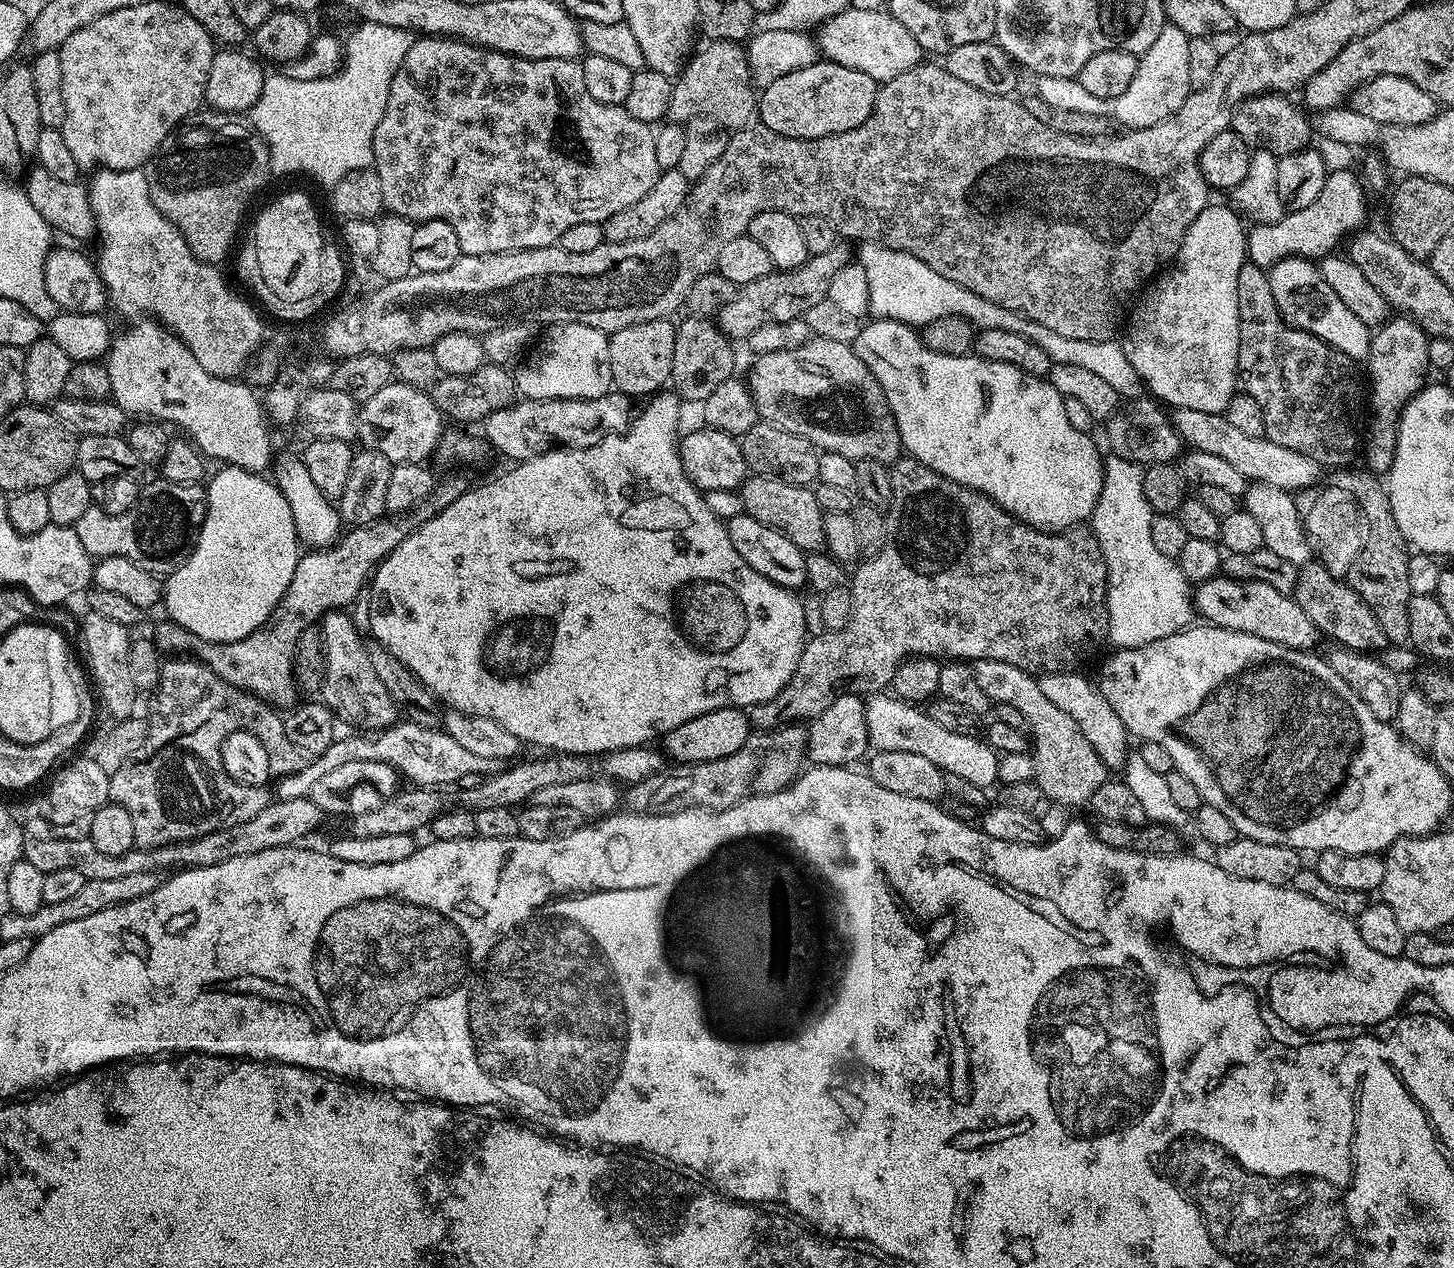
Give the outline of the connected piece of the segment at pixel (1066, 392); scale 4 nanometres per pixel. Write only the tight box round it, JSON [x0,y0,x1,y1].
[1046,364,1182,466]

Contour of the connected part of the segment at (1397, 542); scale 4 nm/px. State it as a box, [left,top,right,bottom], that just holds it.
[1302,470,1410,645]

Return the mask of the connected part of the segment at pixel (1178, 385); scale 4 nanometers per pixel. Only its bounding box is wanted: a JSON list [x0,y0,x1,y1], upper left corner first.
[1122,203,1248,413]

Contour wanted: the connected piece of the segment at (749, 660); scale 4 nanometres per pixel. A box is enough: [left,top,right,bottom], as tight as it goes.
[368,394,806,758]

